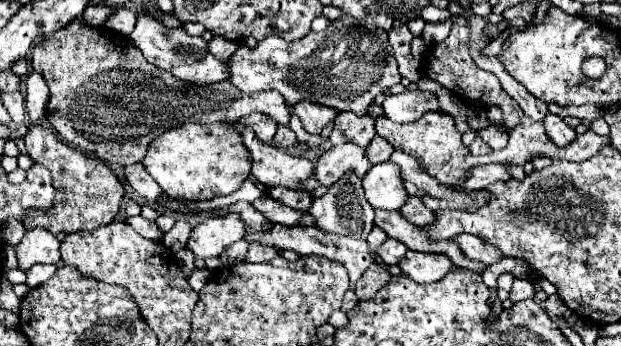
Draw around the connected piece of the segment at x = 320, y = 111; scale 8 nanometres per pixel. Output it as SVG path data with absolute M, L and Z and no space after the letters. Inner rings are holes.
M301 100L301 102L297 102L293 108L295 108L297 116L301 118L303 128L305 128L309 134L321 134L323 126L335 116L335 110L333 110L333 108L327 108L327 106L309 102L309 100Z

